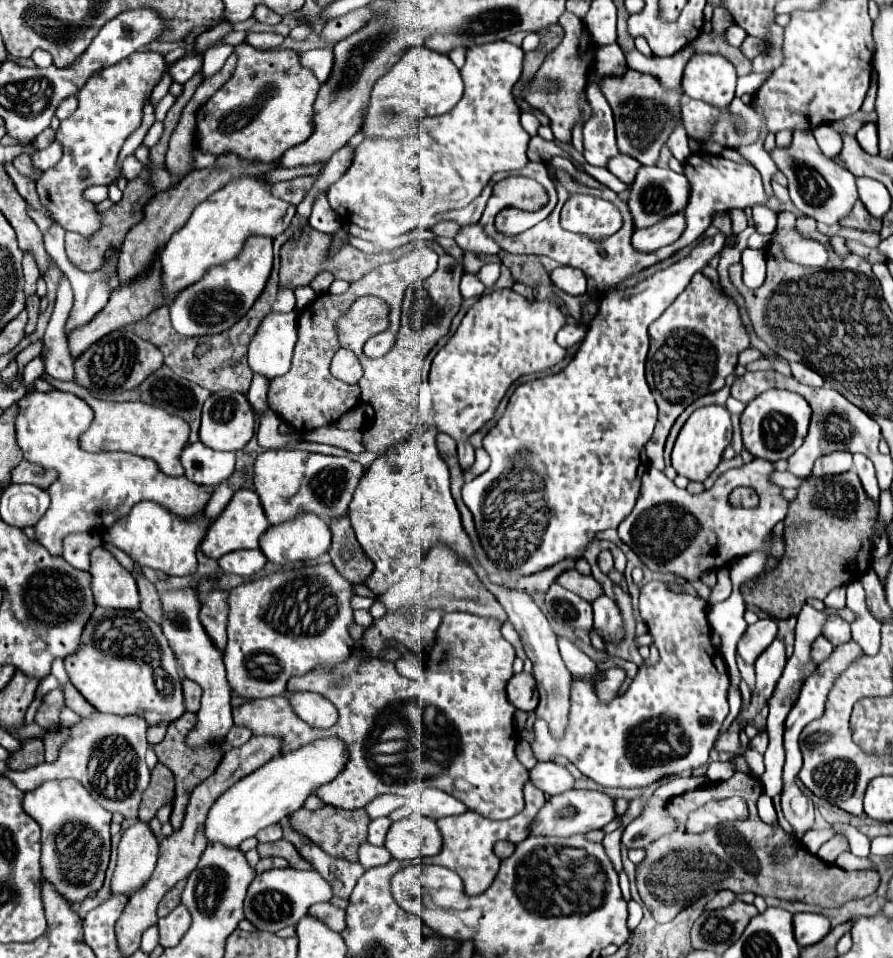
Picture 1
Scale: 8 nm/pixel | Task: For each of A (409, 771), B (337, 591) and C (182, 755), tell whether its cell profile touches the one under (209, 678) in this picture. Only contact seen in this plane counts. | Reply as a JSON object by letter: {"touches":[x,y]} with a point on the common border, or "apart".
{"A":{"touches":[232,716]},"B":{"touches":[226,672]},"C":{"touches":[199,745]}}

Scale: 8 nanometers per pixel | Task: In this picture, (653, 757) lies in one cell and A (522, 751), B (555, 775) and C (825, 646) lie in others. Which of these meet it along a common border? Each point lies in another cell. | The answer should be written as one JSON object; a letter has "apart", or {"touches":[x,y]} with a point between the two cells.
{"A":{"touches":[533,753]},"B":{"touches":[545,761]},"C":"apart"}

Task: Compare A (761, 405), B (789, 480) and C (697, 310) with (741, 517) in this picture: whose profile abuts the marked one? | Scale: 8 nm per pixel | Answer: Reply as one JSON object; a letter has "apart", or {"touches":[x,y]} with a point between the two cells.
{"A":{"touches":[762,458]},"B":{"touches":[774,481]},"C":{"touches":[656,469]}}

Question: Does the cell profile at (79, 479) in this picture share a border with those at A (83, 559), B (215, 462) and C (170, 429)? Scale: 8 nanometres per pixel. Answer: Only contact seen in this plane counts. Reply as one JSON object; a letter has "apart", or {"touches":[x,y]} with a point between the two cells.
{"A":{"touches":[77,532]},"B":{"touches":[196,482]},"C":{"touches":[111,451]}}

